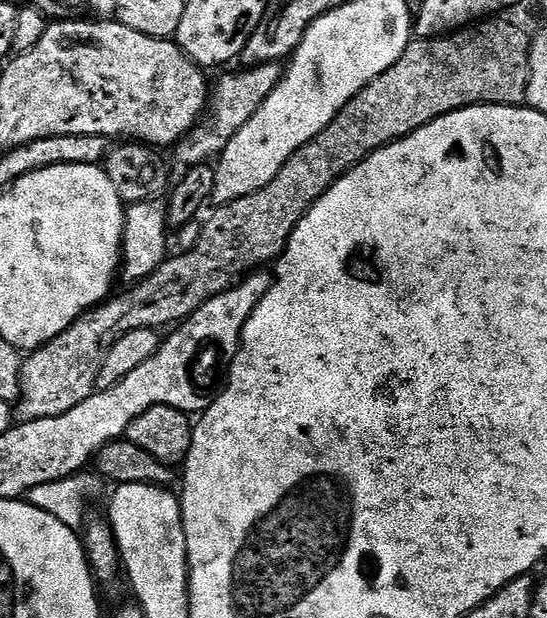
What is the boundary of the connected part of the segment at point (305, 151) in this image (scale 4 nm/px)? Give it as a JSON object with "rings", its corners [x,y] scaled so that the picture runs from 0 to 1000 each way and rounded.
{"rings":[[[903,29],[894,36],[846,42],[828,55],[799,61],[751,63],[735,92],[709,115],[656,146],[590,214],[578,217],[578,223],[570,223],[556,236],[548,236],[548,243],[541,243],[541,249],[534,249],[534,256],[519,262],[512,282],[505,282],[505,288],[497,288],[490,301],[472,304],[461,314],[446,314],[420,330],[393,335],[393,343],[378,353],[377,364],[362,382],[362,395],[351,396],[342,408],[333,408],[327,414],[313,413],[276,447],[223,469],[230,472],[219,474],[218,479],[203,477],[177,498],[165,500],[130,531],[90,550],[80,561],[60,565],[40,584],[29,649],[31,678],[71,680],[124,670],[132,657],[146,657],[154,644],[176,633],[183,592],[190,592],[197,566],[205,566],[205,560],[212,560],[212,553],[227,547],[227,540],[265,531],[296,534],[302,524],[324,526],[342,518],[358,502],[366,502],[373,489],[395,482],[395,476],[410,476],[410,469],[426,466],[459,437],[477,435],[492,421],[494,426],[506,422],[563,338],[629,280],[653,269],[689,239],[735,227],[746,217],[773,207],[782,197],[843,175],[861,175],[872,168],[960,170],[962,134],[969,125],[971,60],[960,58],[943,40],[918,31],[925,29]]]}

